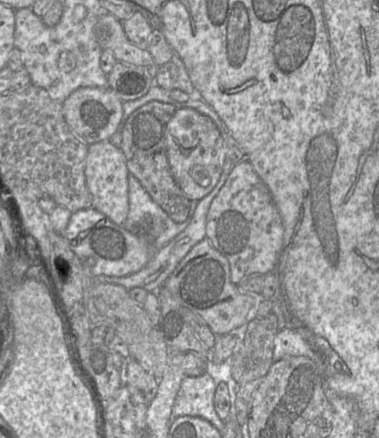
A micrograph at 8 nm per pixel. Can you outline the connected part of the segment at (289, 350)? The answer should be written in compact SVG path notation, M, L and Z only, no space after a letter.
M290 328L280 329L274 338L273 359L279 361L284 357L304 356L310 359L323 374L323 362L306 344L305 340Z

